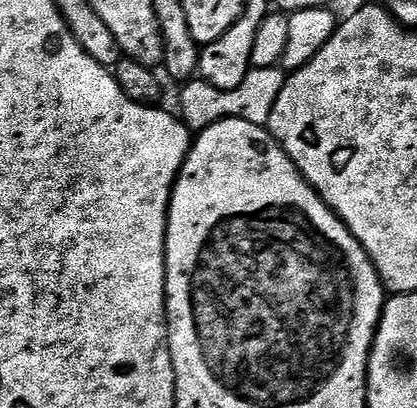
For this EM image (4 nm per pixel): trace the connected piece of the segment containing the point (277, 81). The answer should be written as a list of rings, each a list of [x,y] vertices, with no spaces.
[[[283,67],[249,68],[242,86],[234,86],[234,90],[218,90],[205,80],[193,78],[183,85],[180,92],[180,112],[189,129],[209,128],[219,120],[238,118],[246,122],[267,125],[270,114],[274,110],[274,102],[278,102],[278,94],[282,94],[286,73]]]

